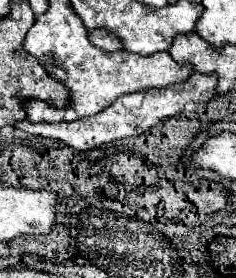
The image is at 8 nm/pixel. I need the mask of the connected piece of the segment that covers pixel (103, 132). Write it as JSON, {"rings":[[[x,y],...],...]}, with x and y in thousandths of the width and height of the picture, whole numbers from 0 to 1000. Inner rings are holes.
{"rings":[[[805,266],[805,281],[771,302],[754,302],[754,309],[517,345],[492,367],[475,367],[449,396],[432,396],[398,417],[373,417],[373,424],[331,424],[331,432],[305,432],[305,439],[220,439],[220,446],[203,446],[203,439],[136,446],[119,432],[93,432],[68,453],[85,468],[119,475],[119,482],[263,504],[271,518],[288,518],[322,540],[390,540],[398,525],[424,525],[441,511],[585,489],[602,475],[619,475],[636,453],[669,446],[686,424],[763,410],[780,396],[780,381],[805,374],[805,367],[839,374],[839,367],[898,360],[898,345],[915,338],[915,309],[924,309],[924,281],[907,281],[907,266]]]}

